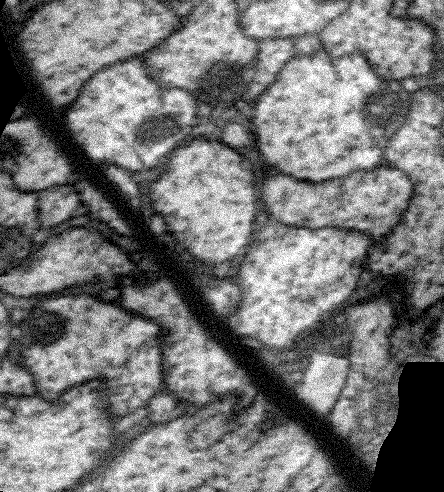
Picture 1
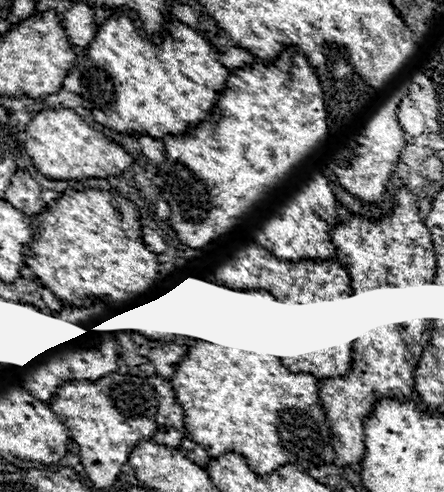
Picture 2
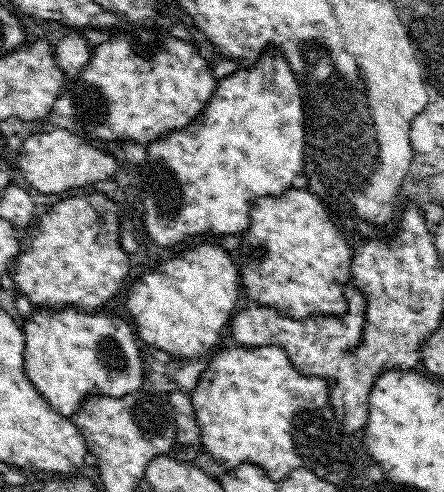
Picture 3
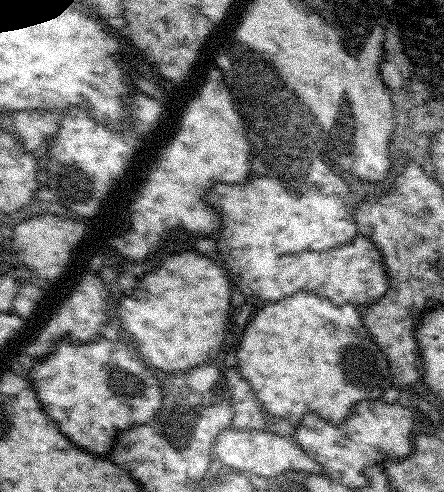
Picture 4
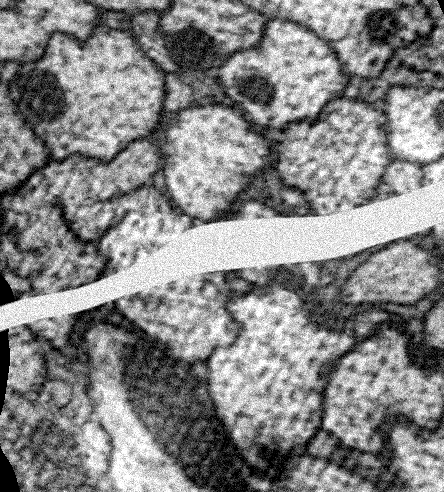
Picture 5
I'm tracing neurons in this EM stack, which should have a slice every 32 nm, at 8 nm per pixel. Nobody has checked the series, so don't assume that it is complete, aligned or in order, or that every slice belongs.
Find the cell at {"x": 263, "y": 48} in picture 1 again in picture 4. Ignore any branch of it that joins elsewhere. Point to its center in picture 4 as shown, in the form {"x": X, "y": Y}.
{"x": 248, "y": 414}

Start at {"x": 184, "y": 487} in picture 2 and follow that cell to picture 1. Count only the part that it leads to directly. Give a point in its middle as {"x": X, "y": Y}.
{"x": 293, "y": 15}

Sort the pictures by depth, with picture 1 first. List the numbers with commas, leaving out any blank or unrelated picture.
1, 4, 5, 2, 3

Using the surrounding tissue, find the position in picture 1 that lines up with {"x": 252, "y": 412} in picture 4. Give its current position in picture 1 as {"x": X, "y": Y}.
{"x": 273, "y": 60}

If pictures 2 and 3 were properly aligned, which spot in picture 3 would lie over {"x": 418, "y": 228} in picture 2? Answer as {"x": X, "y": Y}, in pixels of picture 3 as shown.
{"x": 430, "y": 251}

